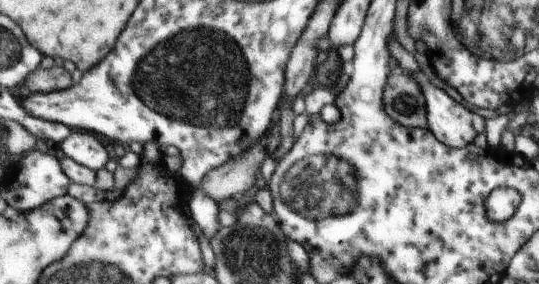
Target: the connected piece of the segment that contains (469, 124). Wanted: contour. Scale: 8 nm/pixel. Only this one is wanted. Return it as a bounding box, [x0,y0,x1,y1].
[409,73,483,148]

